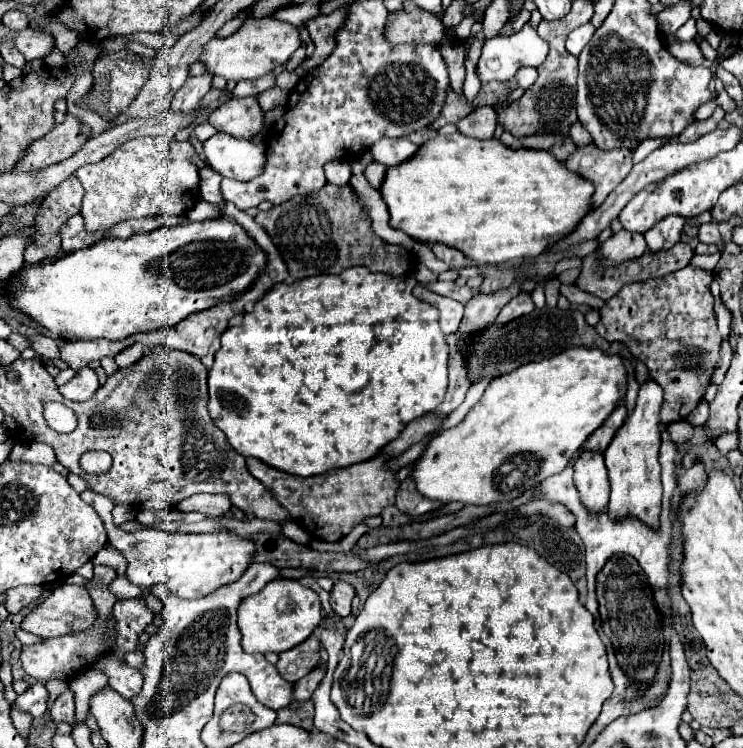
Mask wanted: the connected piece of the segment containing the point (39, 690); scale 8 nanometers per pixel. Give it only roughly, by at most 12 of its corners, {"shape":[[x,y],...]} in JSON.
{"shape":[[35,683],[17,697],[17,707],[31,717],[47,711],[45,685]]}

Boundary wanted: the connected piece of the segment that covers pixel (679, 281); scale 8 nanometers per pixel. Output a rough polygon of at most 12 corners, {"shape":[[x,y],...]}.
{"shape":[[711,273],[627,283],[595,327],[697,407],[719,359]]}

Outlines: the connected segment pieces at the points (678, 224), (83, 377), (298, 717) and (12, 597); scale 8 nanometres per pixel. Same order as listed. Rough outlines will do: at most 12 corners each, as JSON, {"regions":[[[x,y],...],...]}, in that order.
{"regions":[[[669,215],[645,233],[649,251],[679,243],[685,219]],[[83,367],[59,393],[85,401],[99,389],[97,373]],[[311,701],[277,711],[277,723],[311,731]],[[41,585],[7,591],[9,615],[19,613],[41,595]]]}

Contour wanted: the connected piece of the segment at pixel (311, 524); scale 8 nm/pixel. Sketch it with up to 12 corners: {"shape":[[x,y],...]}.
{"shape":[[389,455],[307,479],[247,469],[313,537],[341,541],[395,505]]}

